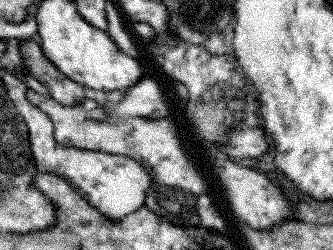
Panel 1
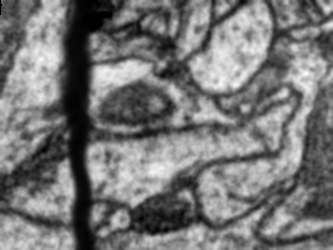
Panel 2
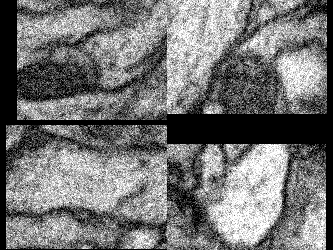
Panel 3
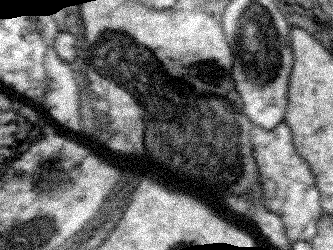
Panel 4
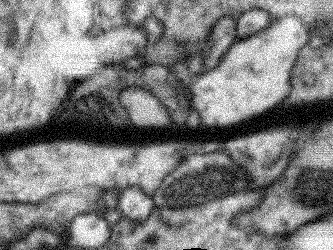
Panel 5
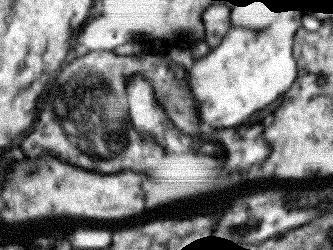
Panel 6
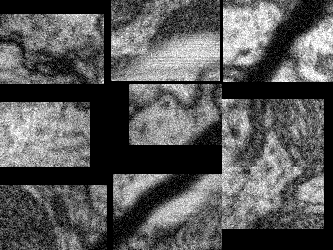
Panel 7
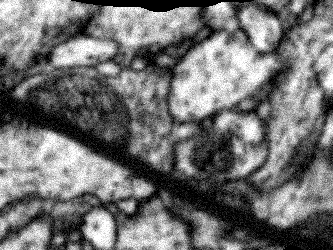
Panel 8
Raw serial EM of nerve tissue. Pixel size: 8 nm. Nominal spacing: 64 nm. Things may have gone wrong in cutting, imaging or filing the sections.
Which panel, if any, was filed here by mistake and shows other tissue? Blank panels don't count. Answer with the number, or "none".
4

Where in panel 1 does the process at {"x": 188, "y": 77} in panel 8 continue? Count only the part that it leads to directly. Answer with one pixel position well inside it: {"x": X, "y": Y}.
{"x": 84, "y": 54}

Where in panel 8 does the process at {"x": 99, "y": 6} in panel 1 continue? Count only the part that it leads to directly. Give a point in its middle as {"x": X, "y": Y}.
{"x": 261, "y": 25}

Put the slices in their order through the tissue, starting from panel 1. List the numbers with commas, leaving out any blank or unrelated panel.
1, 2, 3, 5, 6, 7, 8

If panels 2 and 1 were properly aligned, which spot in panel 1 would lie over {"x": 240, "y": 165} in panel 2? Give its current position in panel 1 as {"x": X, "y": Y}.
{"x": 93, "y": 154}

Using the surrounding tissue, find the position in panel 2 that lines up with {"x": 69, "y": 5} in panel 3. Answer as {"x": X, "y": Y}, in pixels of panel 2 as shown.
{"x": 192, "y": 132}

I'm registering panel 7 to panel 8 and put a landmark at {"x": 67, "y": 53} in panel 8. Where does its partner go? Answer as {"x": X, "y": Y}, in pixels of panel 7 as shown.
{"x": 300, "y": 191}

